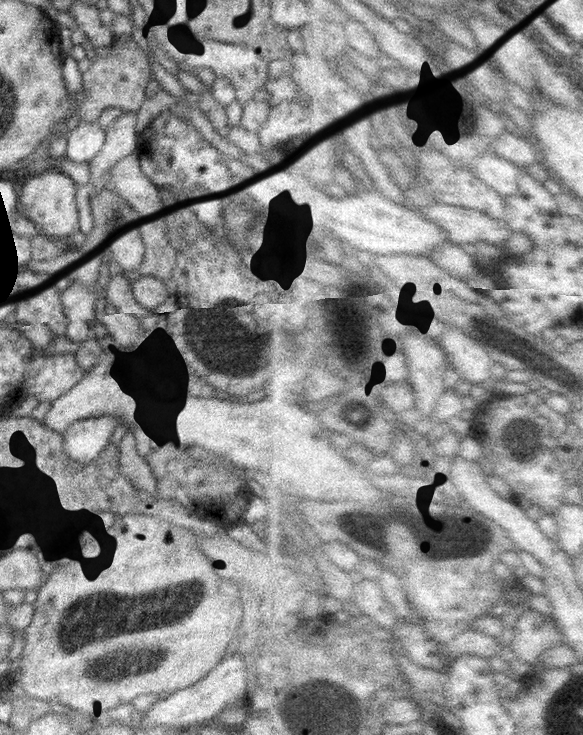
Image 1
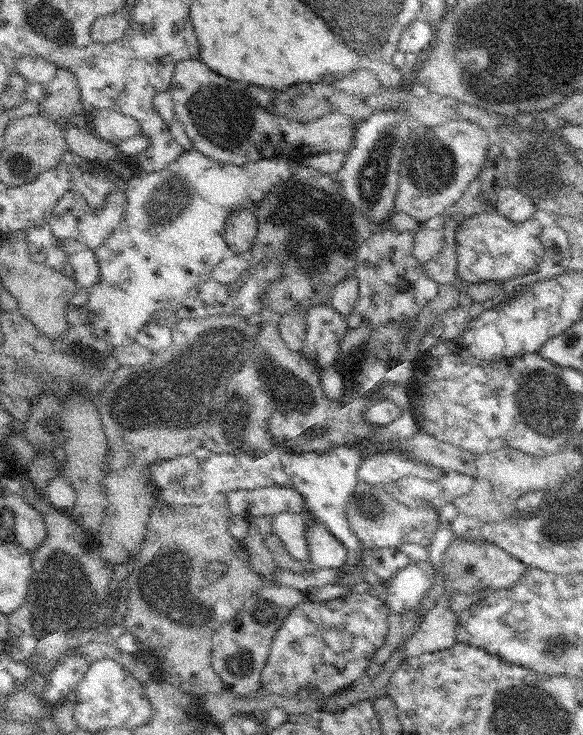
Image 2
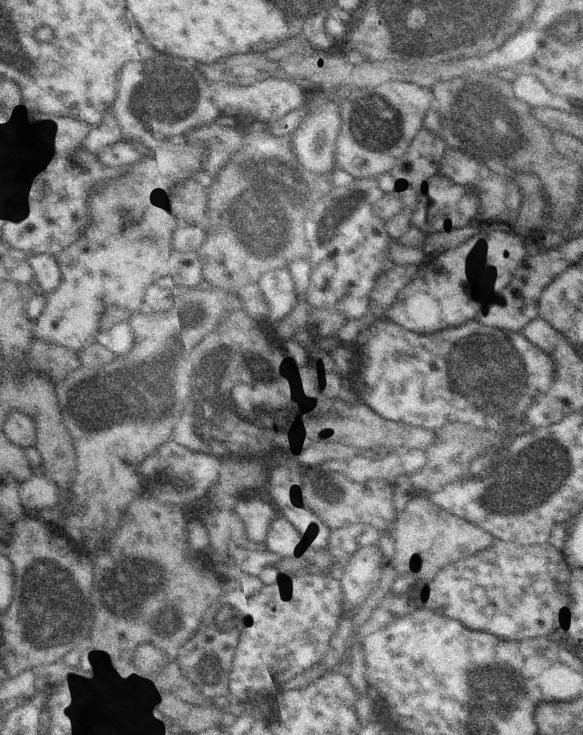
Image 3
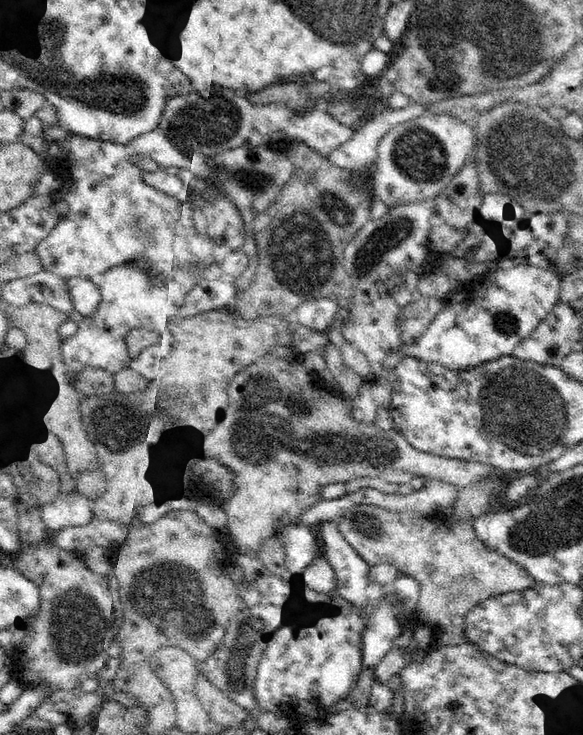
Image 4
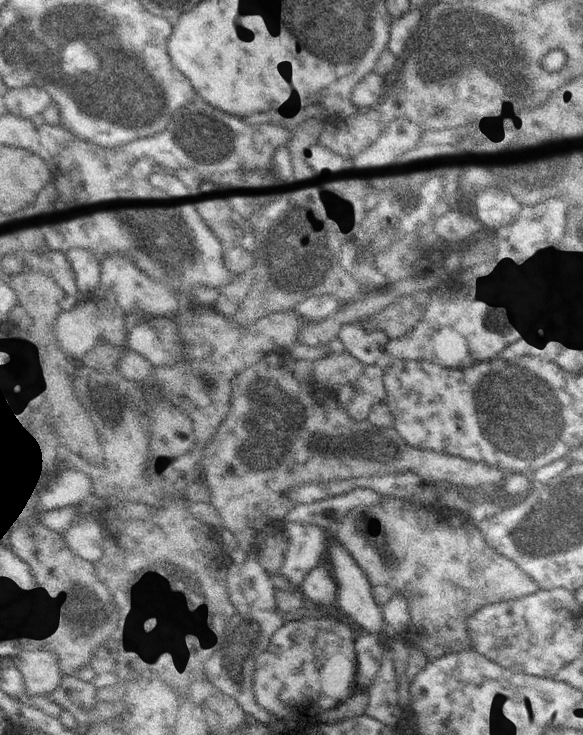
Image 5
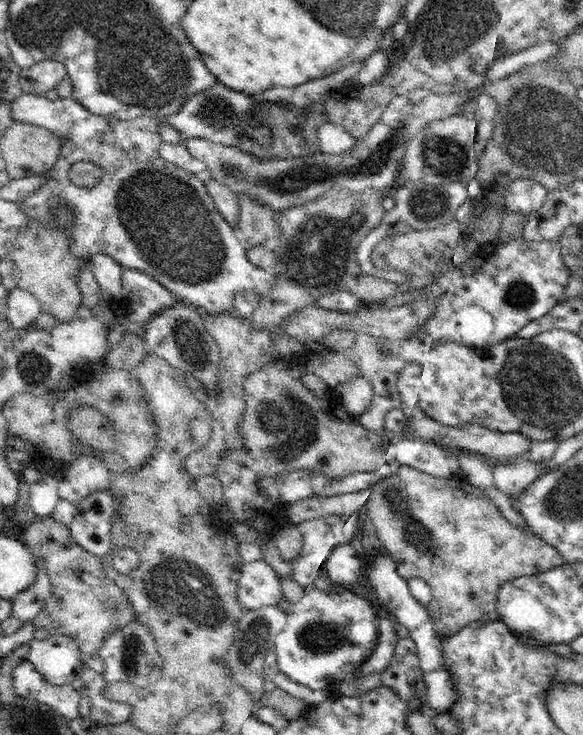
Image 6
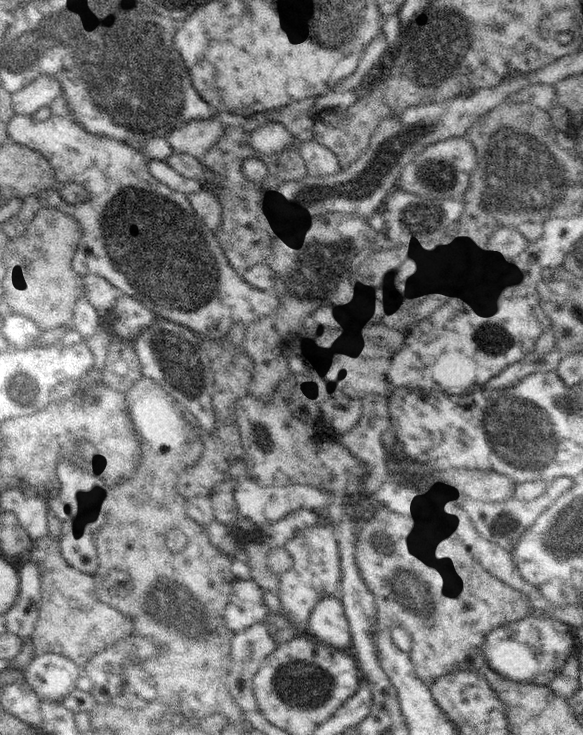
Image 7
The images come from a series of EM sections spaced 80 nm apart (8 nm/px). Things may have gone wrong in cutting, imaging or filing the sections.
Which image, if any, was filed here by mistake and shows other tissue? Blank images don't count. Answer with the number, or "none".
1

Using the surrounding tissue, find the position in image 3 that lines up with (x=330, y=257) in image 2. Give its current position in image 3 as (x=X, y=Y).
(x=282, y=225)

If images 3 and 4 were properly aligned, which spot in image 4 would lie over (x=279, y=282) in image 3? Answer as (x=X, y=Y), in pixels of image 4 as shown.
(x=318, y=313)

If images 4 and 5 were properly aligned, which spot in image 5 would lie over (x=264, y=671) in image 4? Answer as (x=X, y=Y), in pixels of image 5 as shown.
(x=262, y=675)

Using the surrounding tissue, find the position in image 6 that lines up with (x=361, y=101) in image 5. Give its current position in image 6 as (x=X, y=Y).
(x=372, y=75)

